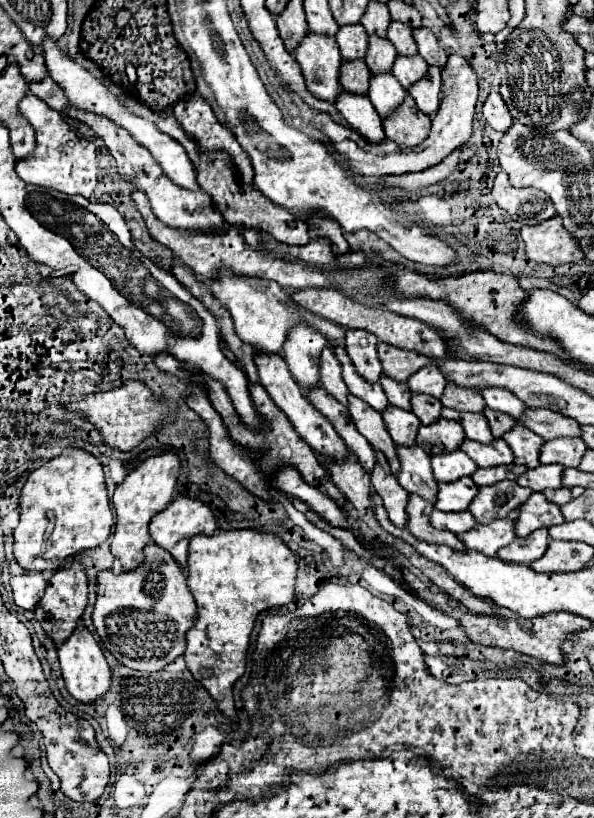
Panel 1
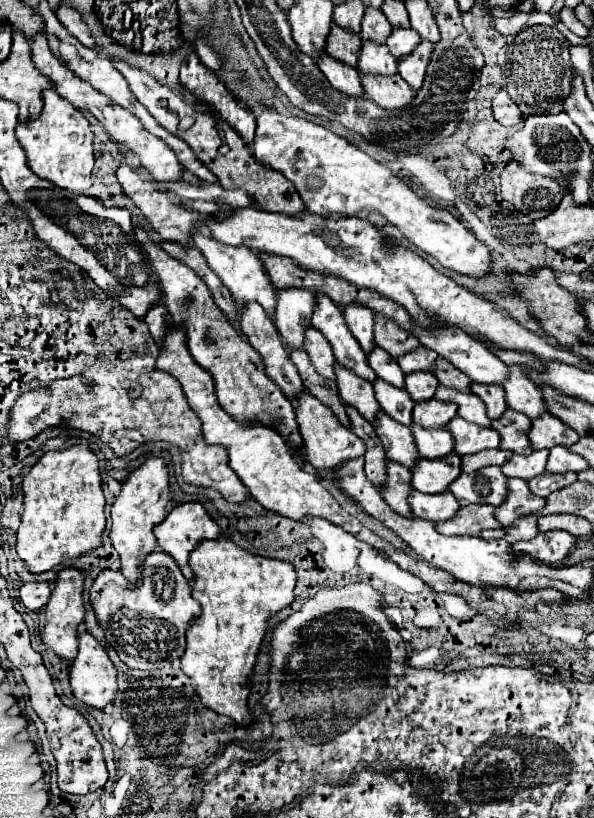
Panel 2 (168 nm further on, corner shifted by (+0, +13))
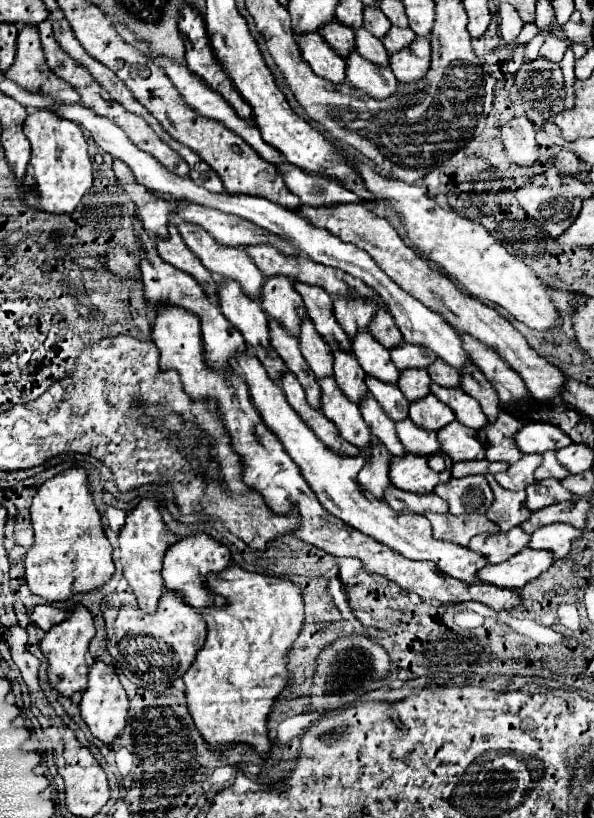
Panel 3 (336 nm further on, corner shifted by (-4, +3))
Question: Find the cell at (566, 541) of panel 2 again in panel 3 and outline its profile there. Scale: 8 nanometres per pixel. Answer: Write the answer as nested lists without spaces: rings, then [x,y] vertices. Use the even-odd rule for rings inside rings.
[[[526,547],[504,563],[484,565],[476,573],[476,577],[478,577],[478,581],[492,583],[492,585],[498,585],[504,589],[520,589],[528,581],[540,577],[552,563],[554,563],[552,553],[534,551],[534,549]]]

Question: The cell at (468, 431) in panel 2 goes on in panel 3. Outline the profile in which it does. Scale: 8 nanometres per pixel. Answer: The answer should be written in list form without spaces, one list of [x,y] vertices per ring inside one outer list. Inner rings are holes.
[[[452,421],[450,425],[444,425],[436,431],[440,449],[452,459],[452,461],[468,461],[468,459],[484,459],[484,447],[480,441],[476,441],[476,431]]]

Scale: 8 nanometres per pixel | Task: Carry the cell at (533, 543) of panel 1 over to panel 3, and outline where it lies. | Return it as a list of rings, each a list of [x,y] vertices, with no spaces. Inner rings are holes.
[[[512,527],[510,531],[500,531],[500,533],[494,533],[494,535],[488,535],[488,533],[482,533],[482,535],[476,535],[470,539],[468,543],[468,549],[480,553],[482,557],[488,559],[488,563],[496,565],[496,563],[502,563],[506,559],[510,559],[512,555],[520,553],[530,541],[530,535],[524,533],[520,527]]]

